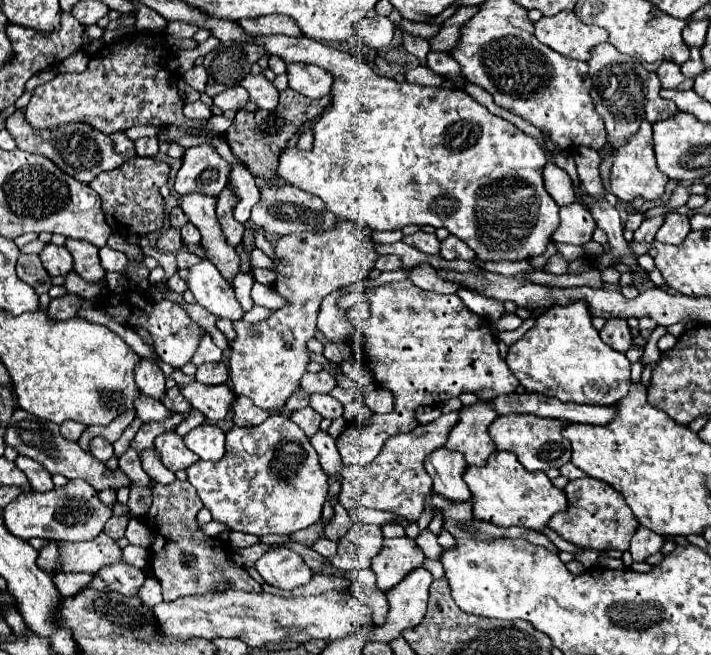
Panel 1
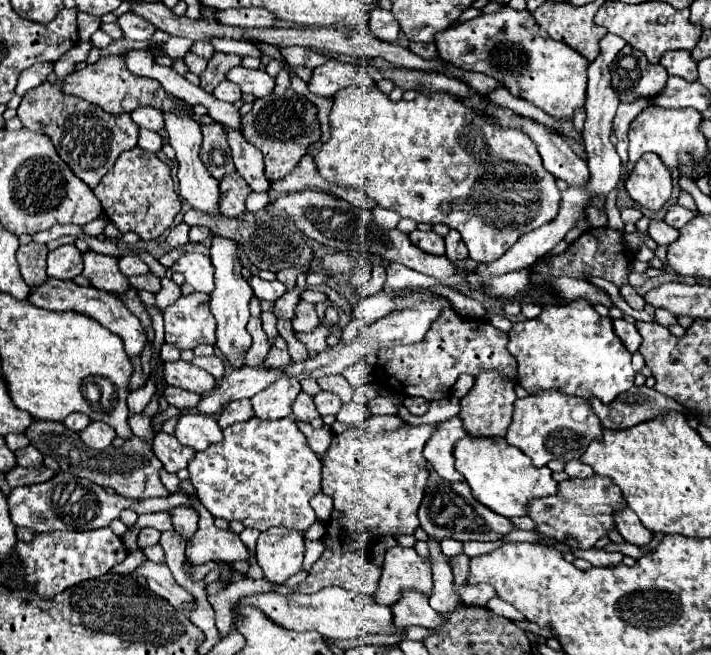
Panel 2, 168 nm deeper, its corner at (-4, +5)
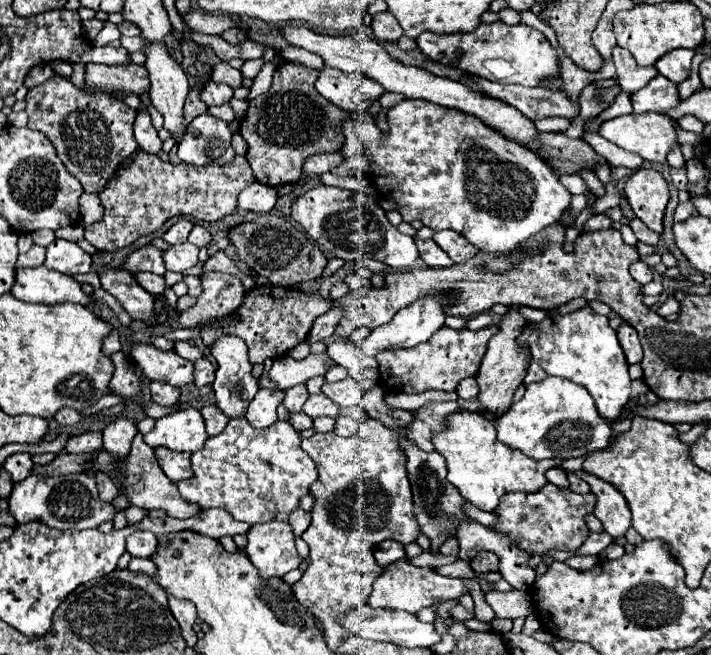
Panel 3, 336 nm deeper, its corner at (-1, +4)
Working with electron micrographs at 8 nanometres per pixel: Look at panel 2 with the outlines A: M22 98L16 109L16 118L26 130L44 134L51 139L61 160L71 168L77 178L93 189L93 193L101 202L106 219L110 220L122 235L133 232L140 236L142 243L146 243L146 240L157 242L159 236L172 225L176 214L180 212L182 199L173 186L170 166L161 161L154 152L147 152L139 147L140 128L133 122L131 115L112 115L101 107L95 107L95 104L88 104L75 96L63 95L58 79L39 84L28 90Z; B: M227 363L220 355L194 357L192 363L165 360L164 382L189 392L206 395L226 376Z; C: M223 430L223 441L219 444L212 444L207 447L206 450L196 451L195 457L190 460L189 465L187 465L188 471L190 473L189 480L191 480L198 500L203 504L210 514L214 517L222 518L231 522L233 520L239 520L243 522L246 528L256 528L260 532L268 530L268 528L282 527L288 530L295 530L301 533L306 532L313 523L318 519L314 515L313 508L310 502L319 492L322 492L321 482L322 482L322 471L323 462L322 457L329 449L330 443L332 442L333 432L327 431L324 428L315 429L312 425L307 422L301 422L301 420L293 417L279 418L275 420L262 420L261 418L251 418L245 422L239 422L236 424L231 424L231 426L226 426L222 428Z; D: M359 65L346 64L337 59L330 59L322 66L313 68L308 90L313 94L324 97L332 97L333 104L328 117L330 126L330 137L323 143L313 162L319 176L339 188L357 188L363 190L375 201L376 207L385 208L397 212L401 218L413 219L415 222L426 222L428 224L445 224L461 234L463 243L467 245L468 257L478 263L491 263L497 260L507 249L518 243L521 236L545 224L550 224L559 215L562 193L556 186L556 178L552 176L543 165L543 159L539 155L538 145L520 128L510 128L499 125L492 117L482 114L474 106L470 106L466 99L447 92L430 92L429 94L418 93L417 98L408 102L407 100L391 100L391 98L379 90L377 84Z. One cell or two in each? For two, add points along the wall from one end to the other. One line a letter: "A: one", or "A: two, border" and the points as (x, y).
A: two, border (137, 145), (123, 151), (116, 158), (94, 189)
B: two, border (191, 363), (206, 370), (217, 381)
C: two, border (292, 417), (305, 436), (306, 443), (321, 458)
D: two, border (374, 83), (347, 85), (342, 87), (332, 97)

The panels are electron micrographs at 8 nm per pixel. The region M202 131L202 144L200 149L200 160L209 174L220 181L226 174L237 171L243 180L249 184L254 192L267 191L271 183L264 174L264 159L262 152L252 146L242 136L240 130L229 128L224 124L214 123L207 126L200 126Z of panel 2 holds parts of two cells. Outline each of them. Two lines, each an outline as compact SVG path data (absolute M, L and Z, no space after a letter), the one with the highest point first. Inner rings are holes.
M220 123L200 126L200 128L202 131L200 160L203 161L209 174L220 181L226 174L236 171L226 132Z
M220 124L220 126L226 132L237 173L249 184L252 191L262 192L269 190L271 183L269 183L264 174L262 152L247 142L240 130L229 128L224 124Z

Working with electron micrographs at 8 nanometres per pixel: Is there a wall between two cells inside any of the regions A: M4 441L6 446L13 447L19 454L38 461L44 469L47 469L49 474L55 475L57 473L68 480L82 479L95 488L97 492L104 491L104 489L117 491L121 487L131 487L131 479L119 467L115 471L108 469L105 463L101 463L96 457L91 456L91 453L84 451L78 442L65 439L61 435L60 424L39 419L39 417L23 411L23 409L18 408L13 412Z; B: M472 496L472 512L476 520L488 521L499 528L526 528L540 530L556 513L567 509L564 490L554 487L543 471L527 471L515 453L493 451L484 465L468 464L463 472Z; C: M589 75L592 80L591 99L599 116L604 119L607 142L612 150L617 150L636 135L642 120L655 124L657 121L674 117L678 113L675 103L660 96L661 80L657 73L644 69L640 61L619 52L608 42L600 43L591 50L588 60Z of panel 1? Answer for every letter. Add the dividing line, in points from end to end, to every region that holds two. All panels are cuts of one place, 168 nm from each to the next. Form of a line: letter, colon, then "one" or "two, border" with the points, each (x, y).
A: one
B: one
C: one

